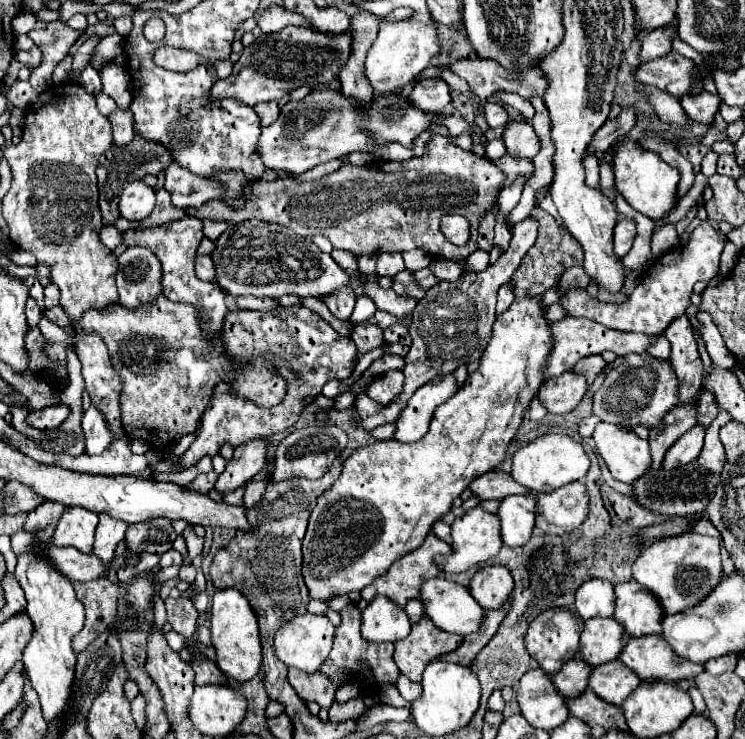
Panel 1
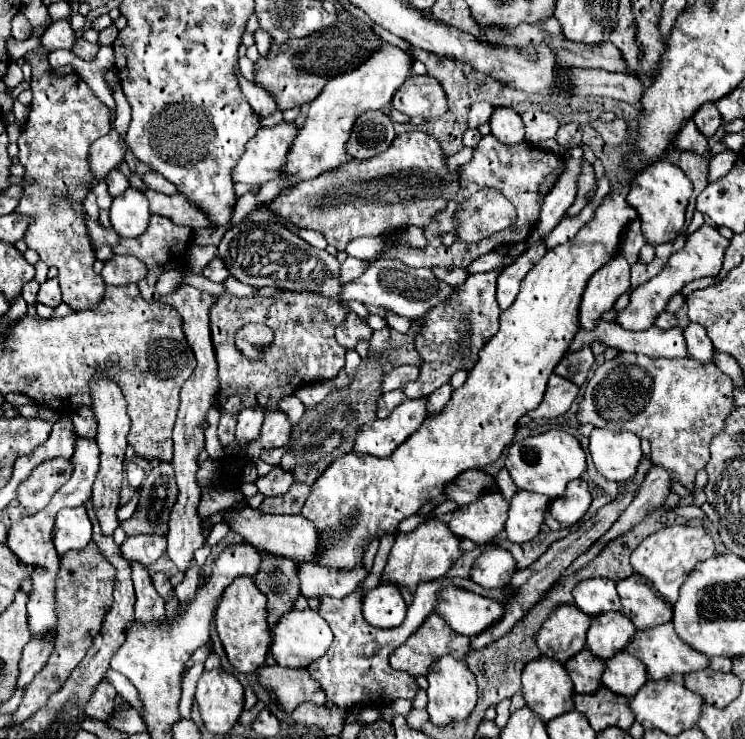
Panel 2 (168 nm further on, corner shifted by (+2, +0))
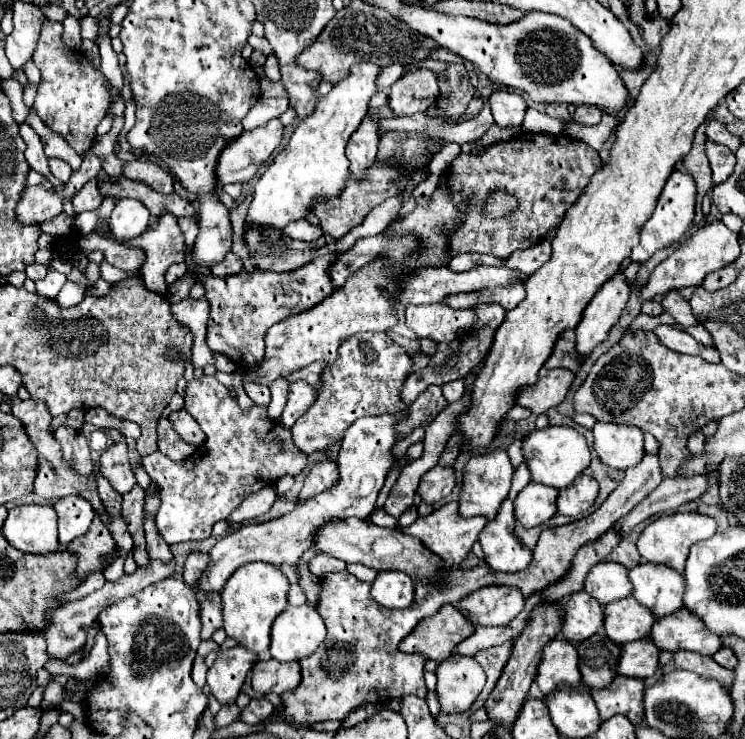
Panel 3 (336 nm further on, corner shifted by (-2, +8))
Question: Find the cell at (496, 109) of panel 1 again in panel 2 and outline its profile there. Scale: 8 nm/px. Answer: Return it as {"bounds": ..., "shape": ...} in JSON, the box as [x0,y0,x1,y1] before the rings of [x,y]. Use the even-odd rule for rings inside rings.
{"bounds":[467,101,493,129],"shape":[[[487,101],[473,103],[471,111],[469,111],[469,117],[467,117],[467,127],[469,129],[477,129],[479,125],[483,125],[483,123],[489,121],[491,113],[493,113],[493,107]]]}

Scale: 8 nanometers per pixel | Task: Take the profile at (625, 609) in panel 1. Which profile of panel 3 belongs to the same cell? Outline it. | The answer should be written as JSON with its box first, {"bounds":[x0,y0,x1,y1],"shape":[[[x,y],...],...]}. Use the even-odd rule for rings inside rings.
{"bounds":[629,563,685,617],"shape":[[[639,563],[629,571],[629,579],[633,583],[631,595],[655,617],[671,615],[683,607],[685,579],[667,565]]]}

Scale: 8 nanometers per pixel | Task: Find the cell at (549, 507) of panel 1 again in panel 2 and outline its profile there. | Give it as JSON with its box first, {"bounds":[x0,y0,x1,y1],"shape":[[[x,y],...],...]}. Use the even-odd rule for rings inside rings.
{"bounds":[549,479,591,527],"shape":[[[575,479],[567,485],[563,497],[553,499],[549,515],[553,521],[557,521],[559,527],[571,527],[585,515],[589,505],[591,493],[587,489],[587,483],[583,479]]]}

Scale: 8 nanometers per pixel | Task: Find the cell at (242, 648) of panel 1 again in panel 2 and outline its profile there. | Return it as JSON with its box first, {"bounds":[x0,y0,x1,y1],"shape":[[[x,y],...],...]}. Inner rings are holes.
{"bounds":[215,577,271,673],"shape":[[[237,577],[225,591],[215,611],[215,625],[219,639],[225,647],[225,653],[231,665],[241,673],[253,673],[259,669],[269,653],[271,645],[271,631],[265,617],[265,595],[257,589],[251,577]]]}

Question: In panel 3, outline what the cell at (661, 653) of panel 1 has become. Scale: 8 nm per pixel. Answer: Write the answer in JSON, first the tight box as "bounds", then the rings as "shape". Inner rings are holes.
{"bounds":[647,607,721,657],"shape":[[[685,607],[669,617],[657,619],[647,639],[653,641],[659,651],[671,653],[693,651],[711,657],[721,649],[721,639],[713,637],[713,633],[709,633],[705,625],[701,625],[701,619],[693,617],[693,613],[689,613]]]}

